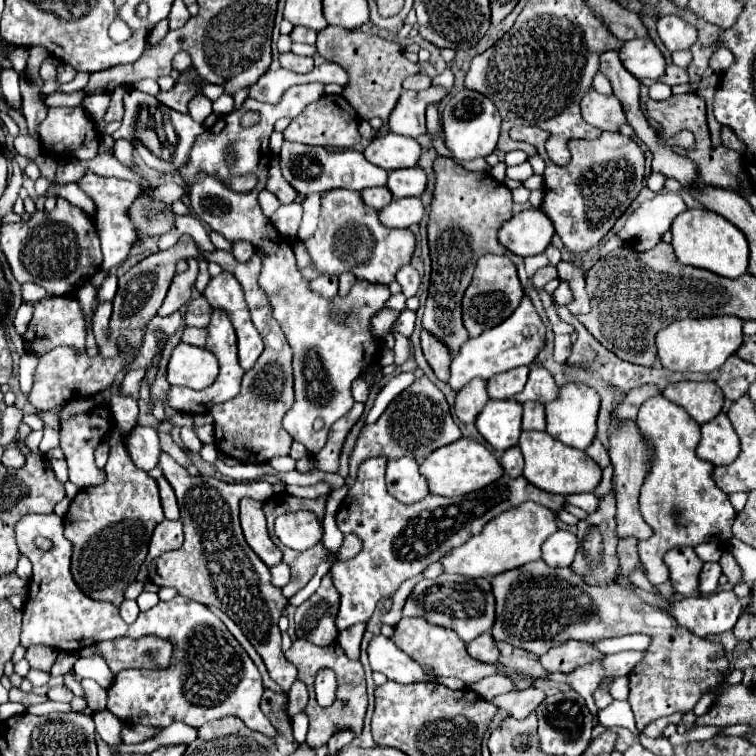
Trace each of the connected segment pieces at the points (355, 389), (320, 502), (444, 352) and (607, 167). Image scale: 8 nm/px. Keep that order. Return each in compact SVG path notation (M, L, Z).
M358 377L354 383L352 383L352 395L354 395L354 399L356 401L362 401L362 403L366 403L368 401L368 385Z
M278 493L272 495L266 501L266 519L268 519L268 531L274 533L274 519L286 511L298 511L298 509L310 509L316 511L318 517L324 517L324 507L326 507L326 495L318 497L318 499L300 499L300 497L292 497L288 493Z
M422 331L422 351L424 351L426 361L434 369L436 377L446 381L448 379L448 363L452 359L450 347L446 343L442 343L440 339L436 339L436 335L432 335L430 331Z
M512 127L510 137L534 145L538 155L546 161L546 187L540 209L550 217L556 233L572 253L586 253L590 247L596 247L642 189L644 153L622 133L606 131L596 139L570 139L568 149L572 159L564 167L552 163L544 149L548 131L542 131L540 127Z

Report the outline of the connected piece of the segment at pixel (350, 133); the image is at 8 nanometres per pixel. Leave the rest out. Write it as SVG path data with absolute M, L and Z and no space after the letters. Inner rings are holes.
M322 95L318 101L304 107L304 111L290 121L290 125L284 129L284 139L306 143L306 145L348 149L348 147L360 143L358 115L356 115L356 111L352 111L352 107L348 105L348 101L342 95Z

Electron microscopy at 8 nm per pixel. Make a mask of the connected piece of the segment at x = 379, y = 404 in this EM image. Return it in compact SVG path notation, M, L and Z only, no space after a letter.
M400 373L400 375L392 377L392 379L380 389L380 393L376 395L374 407L372 407L370 413L366 415L366 425L376 423L378 417L382 415L382 411L388 407L388 403L390 403L398 393L402 393L406 387L410 387L412 381L414 381L414 375L412 375L412 373Z

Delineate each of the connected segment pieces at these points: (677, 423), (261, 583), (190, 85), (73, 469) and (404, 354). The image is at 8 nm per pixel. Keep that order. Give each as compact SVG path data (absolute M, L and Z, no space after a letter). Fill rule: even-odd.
M662 395L650 397L638 413L636 425L644 439L652 441L652 459L650 473L644 479L640 491L640 511L644 521L654 529L654 539L640 543L640 559L646 569L648 581L658 587L668 579L668 567L664 555L676 545L696 547L708 543L716 537L732 535L732 523L736 511L726 493L722 493L712 483L712 463L696 455L696 445L700 441L698 423L676 403L668 401Z
M166 453L160 455L158 467L164 471L164 477L176 491L184 523L184 543L180 549L166 551L152 561L148 573L150 581L158 587L174 587L178 595L224 611L254 645L270 677L284 691L288 691L298 677L296 667L286 661L280 649L278 619L288 599L282 595L280 587L272 585L270 569L254 555L238 525L240 499L244 495L270 497L272 485L266 481L224 483L216 477L192 477Z
M190 67L184 73L180 73L174 87L170 91L160 91L156 95L156 99L170 109L178 109L180 113L188 113L188 101L200 93L200 87L188 75L190 71L196 71L196 69Z
M98 405L98 407L94 407L92 413L72 415L70 419L62 421L60 447L62 447L66 463L68 463L68 477L76 487L88 489L94 485L102 485L106 481L104 471L94 465L94 449L104 441L104 435L108 435L108 431L112 431L112 427L114 427L114 417L106 405Z
M390 329L390 335L396 339L394 345L394 355L396 355L396 365L402 365L408 359L408 339L404 335L398 335L396 331Z

